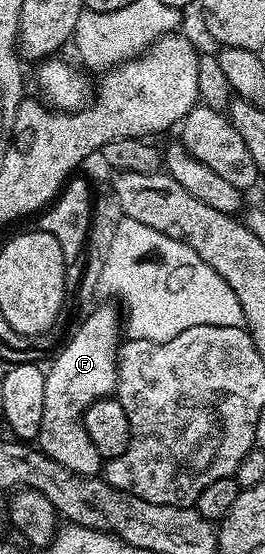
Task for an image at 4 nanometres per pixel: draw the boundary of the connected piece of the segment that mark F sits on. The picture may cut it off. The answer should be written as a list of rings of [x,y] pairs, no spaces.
[[[101,308],[97,312],[91,312],[79,324],[79,329],[71,336],[71,341],[64,343],[54,353],[55,361],[45,372],[45,410],[39,412],[39,434],[37,447],[44,452],[53,462],[65,466],[78,476],[98,477],[102,473],[105,458],[93,446],[89,434],[83,425],[83,415],[88,406],[98,400],[108,399],[114,393],[117,382],[117,353],[121,345],[121,320],[114,316],[107,308]]]

